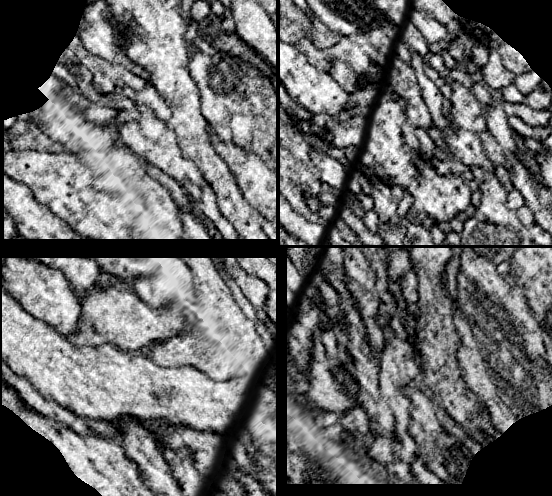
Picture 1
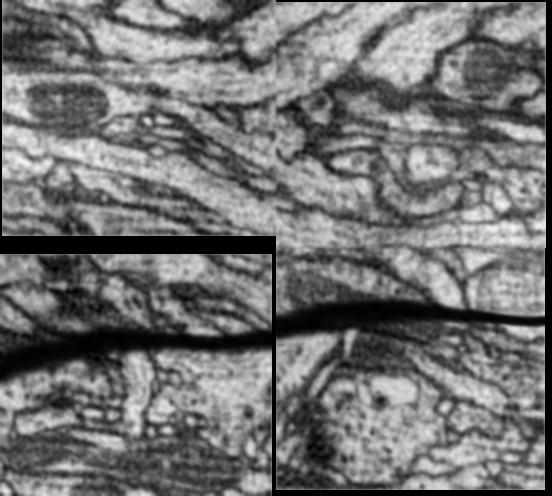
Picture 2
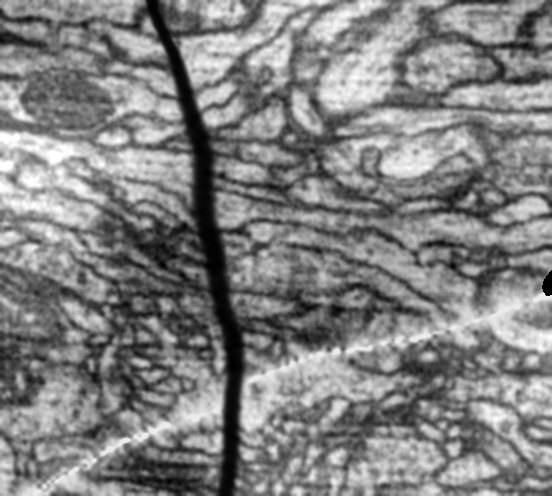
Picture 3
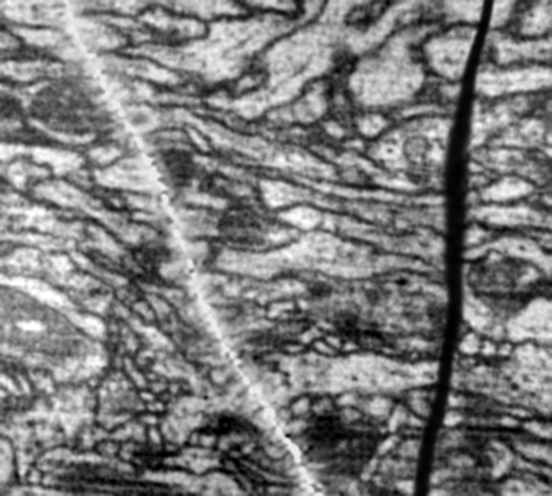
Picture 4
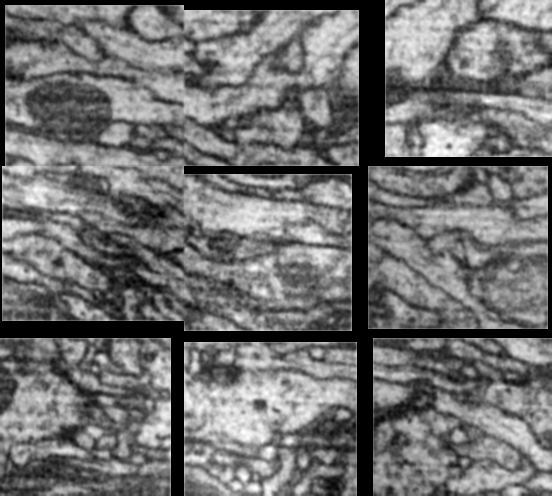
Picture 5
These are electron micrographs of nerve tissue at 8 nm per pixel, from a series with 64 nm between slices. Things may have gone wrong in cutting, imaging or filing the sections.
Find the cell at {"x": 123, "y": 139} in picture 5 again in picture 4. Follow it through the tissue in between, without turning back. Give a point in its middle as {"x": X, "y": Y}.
{"x": 104, "y": 154}

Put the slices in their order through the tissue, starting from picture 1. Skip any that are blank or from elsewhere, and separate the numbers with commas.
1, 4, 3, 5, 2

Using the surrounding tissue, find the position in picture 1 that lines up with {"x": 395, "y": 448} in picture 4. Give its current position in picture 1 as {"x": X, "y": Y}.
{"x": 352, "y": 20}

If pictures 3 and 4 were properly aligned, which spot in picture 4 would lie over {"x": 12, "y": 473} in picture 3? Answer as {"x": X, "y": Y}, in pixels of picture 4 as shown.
{"x": 15, "y": 481}

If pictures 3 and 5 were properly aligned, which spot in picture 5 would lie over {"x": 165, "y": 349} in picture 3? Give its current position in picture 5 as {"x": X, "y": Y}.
{"x": 142, "y": 355}

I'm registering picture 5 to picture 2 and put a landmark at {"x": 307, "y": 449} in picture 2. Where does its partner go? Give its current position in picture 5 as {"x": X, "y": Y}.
{"x": 306, "y": 489}

